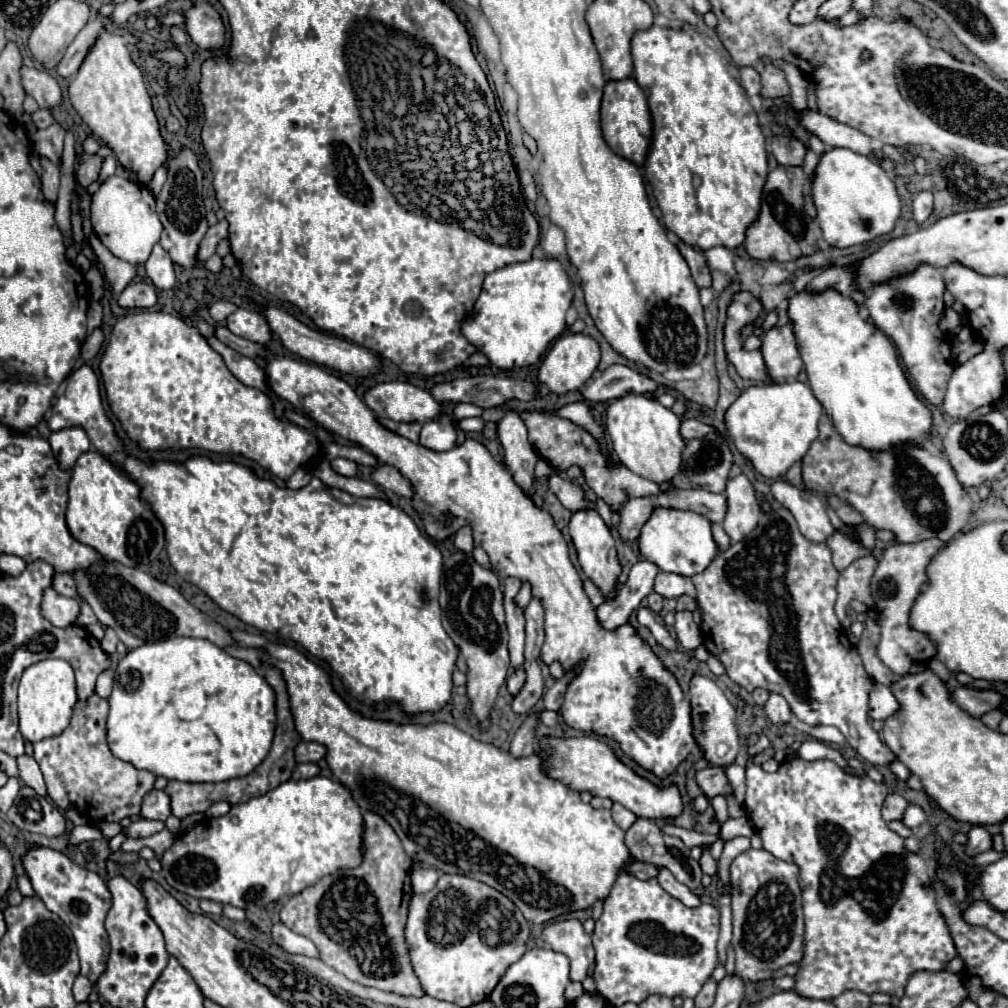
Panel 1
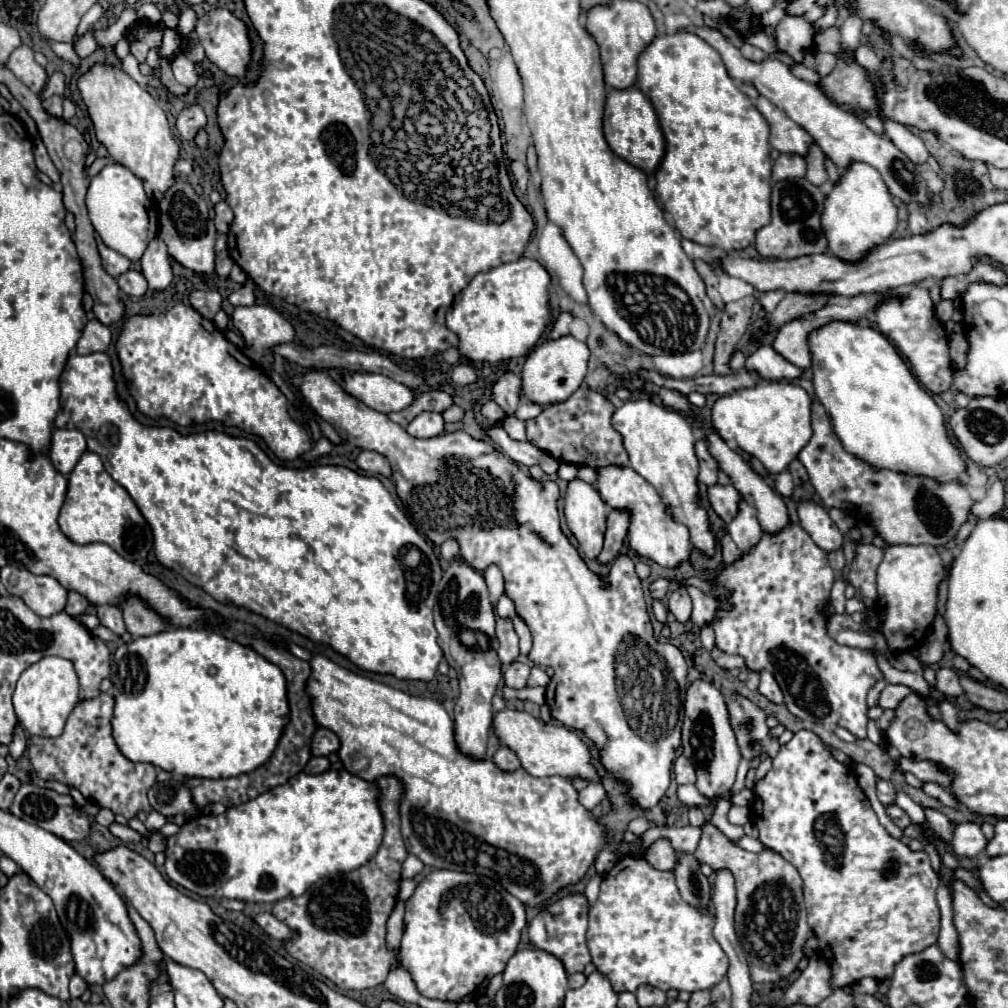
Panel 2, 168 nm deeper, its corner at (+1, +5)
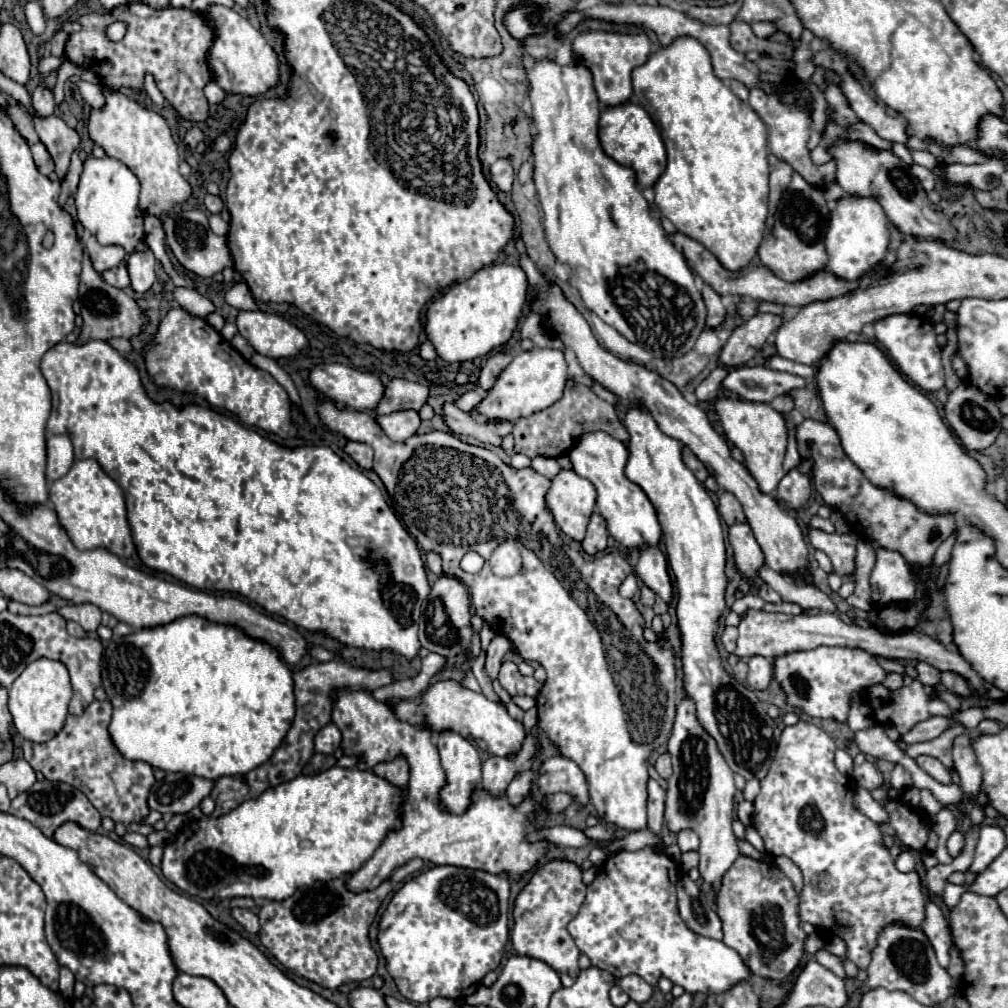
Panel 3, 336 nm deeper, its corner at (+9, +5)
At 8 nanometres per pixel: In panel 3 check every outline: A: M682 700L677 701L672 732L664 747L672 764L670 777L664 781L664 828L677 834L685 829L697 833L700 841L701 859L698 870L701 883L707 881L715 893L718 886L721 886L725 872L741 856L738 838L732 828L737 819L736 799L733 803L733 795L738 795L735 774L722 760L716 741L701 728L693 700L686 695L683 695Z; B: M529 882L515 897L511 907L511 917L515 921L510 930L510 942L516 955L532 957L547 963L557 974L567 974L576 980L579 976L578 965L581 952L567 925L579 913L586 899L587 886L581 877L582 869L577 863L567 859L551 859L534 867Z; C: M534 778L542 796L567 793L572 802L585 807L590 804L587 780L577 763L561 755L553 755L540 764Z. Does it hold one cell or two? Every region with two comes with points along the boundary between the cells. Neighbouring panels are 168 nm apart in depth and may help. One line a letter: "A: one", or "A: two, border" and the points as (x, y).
A: one
B: one
C: one

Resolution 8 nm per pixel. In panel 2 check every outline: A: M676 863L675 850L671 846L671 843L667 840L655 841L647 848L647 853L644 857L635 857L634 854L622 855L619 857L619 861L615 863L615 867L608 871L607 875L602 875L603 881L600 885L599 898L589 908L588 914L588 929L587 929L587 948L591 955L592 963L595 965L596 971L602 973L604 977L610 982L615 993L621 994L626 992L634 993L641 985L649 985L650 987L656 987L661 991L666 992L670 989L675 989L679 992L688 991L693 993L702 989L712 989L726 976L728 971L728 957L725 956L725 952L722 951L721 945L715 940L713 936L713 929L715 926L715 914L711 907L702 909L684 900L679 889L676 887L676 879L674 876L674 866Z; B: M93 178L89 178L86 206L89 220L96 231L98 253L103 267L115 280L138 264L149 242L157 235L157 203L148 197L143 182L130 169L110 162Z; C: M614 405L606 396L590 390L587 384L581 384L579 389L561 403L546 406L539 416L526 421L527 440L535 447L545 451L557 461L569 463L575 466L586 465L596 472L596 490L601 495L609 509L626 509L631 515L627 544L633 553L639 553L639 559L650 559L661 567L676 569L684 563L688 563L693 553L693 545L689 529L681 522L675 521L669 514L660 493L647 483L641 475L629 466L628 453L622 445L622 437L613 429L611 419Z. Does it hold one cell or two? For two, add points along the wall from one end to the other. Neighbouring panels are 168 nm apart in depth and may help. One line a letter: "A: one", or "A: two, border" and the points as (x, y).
A: two, border (643, 858), (658, 870), (672, 871)
B: two, border (96, 234), (108, 246), (126, 256), (133, 264)
C: two, border (628, 466), (609, 465), (600, 468), (596, 472)

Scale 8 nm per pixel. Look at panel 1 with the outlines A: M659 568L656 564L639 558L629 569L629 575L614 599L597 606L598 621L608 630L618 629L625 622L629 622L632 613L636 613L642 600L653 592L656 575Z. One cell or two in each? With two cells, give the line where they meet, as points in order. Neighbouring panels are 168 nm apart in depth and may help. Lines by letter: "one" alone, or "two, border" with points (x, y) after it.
A: one

